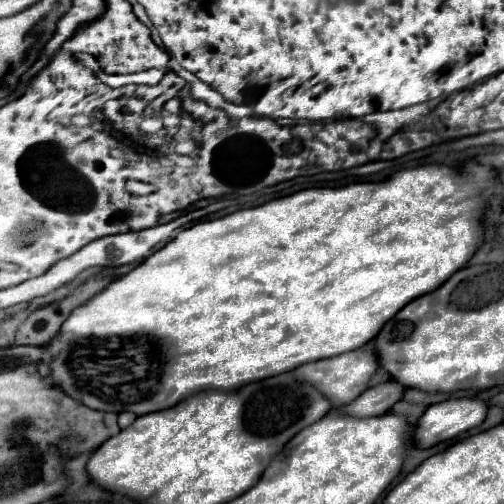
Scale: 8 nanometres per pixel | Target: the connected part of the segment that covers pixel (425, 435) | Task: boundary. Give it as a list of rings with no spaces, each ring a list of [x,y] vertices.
[[[476,397],[446,399],[430,405],[420,417],[416,429],[418,447],[432,447],[440,441],[454,439],[472,427],[478,427],[488,413],[488,405]]]

